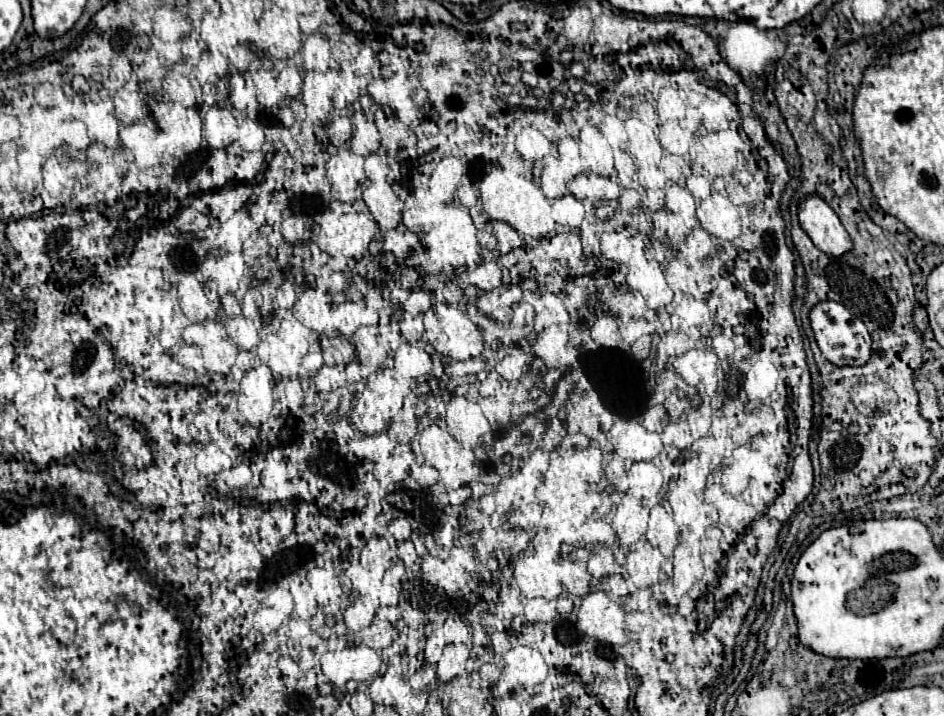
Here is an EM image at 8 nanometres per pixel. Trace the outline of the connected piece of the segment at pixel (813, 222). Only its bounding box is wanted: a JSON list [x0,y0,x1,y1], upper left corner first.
[799,195,853,257]

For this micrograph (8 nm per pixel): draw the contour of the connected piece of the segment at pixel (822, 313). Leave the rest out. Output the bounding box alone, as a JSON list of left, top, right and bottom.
[811,301,871,367]

